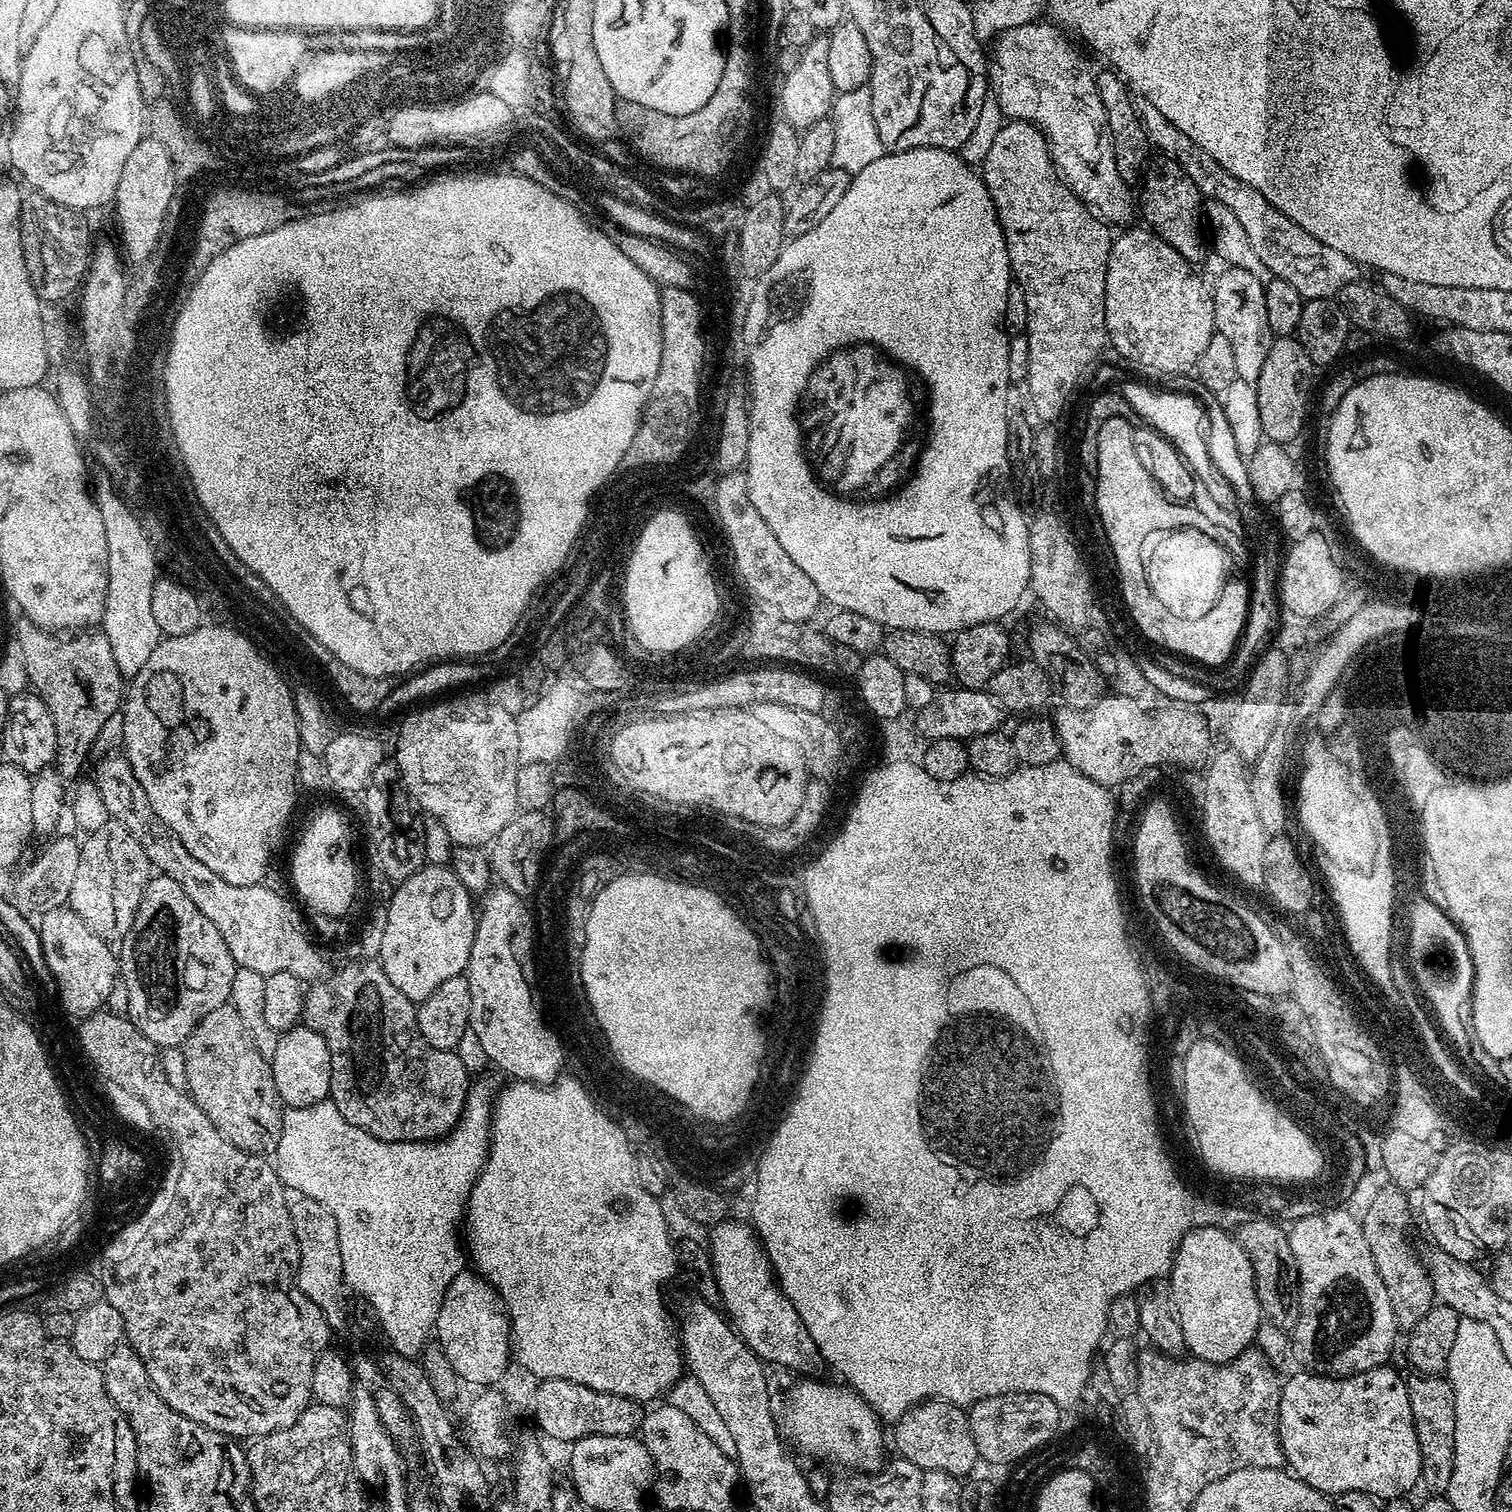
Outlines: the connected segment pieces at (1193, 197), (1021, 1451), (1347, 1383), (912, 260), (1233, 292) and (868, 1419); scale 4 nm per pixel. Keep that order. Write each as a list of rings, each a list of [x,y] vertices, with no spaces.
[[[1167,158],[1156,159],[1153,159],[1142,173],[1140,196],[1138,192],[1139,215],[1141,212],[1145,220],[1143,223],[1167,244],[1174,246],[1174,250],[1178,250],[1178,254],[1182,254],[1182,258],[1186,258],[1189,264],[1200,266],[1204,255],[1209,255],[1210,248],[1202,227],[1202,197],[1198,186],[1194,186],[1190,174],[1186,174],[1186,170],[1178,166],[1178,162]]]
[[[998,1394],[990,1398],[982,1398],[977,1404],[971,1405],[967,1409],[967,1414],[970,1430],[974,1434],[974,1442],[978,1446],[980,1460],[984,1462],[989,1460],[992,1464],[1008,1464],[1011,1460],[1016,1460],[1015,1462],[1023,1461],[1027,1457],[1029,1448],[1035,1447],[1044,1439],[1048,1439],[1049,1433],[1053,1432],[1057,1422],[1056,1407],[1053,1407],[1048,1399],[1032,1396],[1031,1394],[1018,1394],[1017,1396],[1007,1397]]]
[[[1381,1366],[1374,1370],[1366,1370],[1353,1376],[1318,1376],[1315,1372],[1300,1370],[1297,1376],[1283,1381],[1280,1389],[1280,1417],[1276,1425],[1280,1428],[1280,1445],[1284,1451],[1287,1467],[1291,1469],[1297,1480],[1308,1484],[1314,1490],[1325,1494],[1342,1492],[1365,1492],[1377,1498],[1400,1498],[1412,1487],[1417,1487],[1420,1479],[1420,1451],[1418,1450],[1418,1434],[1414,1430],[1414,1414],[1410,1414],[1410,1398],[1405,1377],[1399,1376],[1392,1366]]]
[[[915,148],[915,149],[914,149],[914,150],[906,150],[906,151],[905,151],[905,152],[894,152],[894,153],[891,153],[891,154],[885,154],[885,155],[882,155],[882,156],[880,156],[880,157],[879,157],[879,158],[878,158],[878,162],[870,162],[870,166],[866,166],[866,170],[862,170],[862,171],[861,171],[861,172],[857,172],[857,173],[855,173],[855,175],[853,175],[853,176],[852,176],[852,181],[851,181],[851,182],[850,182],[850,186],[849,186],[849,187],[848,187],[848,189],[847,189],[847,190],[846,190],[846,194],[842,194],[842,199],[840,199],[840,200],[839,200],[839,202],[838,202],[838,206],[834,206],[834,210],[830,210],[830,214],[826,214],[826,218],[822,218],[822,222],[818,222],[818,226],[814,226],[814,230],[810,230],[810,231],[809,231],[809,232],[807,232],[807,233],[806,233],[806,234],[802,234],[802,235],[801,235],[801,236],[794,236],[794,237],[791,237],[791,239],[789,239],[789,240],[788,240],[788,241],[787,241],[787,246],[788,246],[788,247],[789,247],[789,248],[790,248],[790,250],[789,250],[789,252],[784,252],[784,266],[782,266],[782,268],[778,268],[778,272],[776,272],[776,276],[768,276],[768,284],[760,284],[760,318],[770,318],[770,316],[772,316],[772,321],[770,321],[770,322],[769,322],[769,324],[768,324],[768,325],[766,325],[766,326],[765,326],[765,328],[764,328],[764,325],[763,325],[763,327],[761,327],[761,328],[760,328],[760,329],[759,329],[759,331],[757,331],[757,333],[756,333],[756,346],[755,346],[755,354],[756,354],[756,358],[755,358],[755,360],[754,360],[754,361],[753,361],[753,364],[752,364],[752,373],[753,373],[753,377],[754,377],[754,383],[753,383],[753,387],[752,387],[752,418],[753,418],[753,421],[754,421],[754,425],[753,425],[753,427],[752,427],[752,432],[753,432],[753,433],[752,433],[752,452],[751,452],[751,454],[750,454],[750,455],[748,455],[748,457],[750,457],[750,458],[751,458],[751,459],[752,459],[752,469],[750,469],[750,470],[749,470],[749,474],[750,474],[750,475],[752,475],[752,500],[757,500],[757,501],[758,501],[758,506],[759,506],[759,508],[760,508],[760,513],[762,513],[762,515],[764,515],[764,516],[768,516],[768,524],[772,524],[772,525],[773,525],[773,526],[774,526],[774,527],[775,527],[775,528],[776,528],[776,535],[778,535],[778,530],[792,530],[792,536],[796,536],[796,542],[794,542],[794,544],[792,544],[792,546],[788,546],[788,549],[786,549],[786,554],[790,554],[790,558],[794,558],[794,562],[795,562],[795,563],[796,563],[796,564],[797,564],[797,565],[798,565],[798,566],[799,566],[799,567],[800,567],[800,568],[801,568],[801,570],[803,570],[803,571],[804,571],[804,573],[806,573],[806,578],[810,578],[810,582],[814,582],[814,586],[818,586],[818,590],[819,590],[819,591],[820,591],[820,595],[821,595],[821,597],[823,597],[823,599],[824,599],[824,600],[825,600],[825,601],[827,601],[827,603],[828,603],[828,600],[829,600],[829,602],[830,602],[830,603],[832,603],[832,604],[833,604],[833,605],[832,605],[832,606],[831,606],[831,607],[832,607],[832,608],[833,608],[833,609],[836,609],[836,610],[843,610],[843,611],[845,611],[845,612],[857,612],[857,613],[858,613],[858,614],[866,614],[866,618],[874,618],[874,622],[878,622],[878,623],[879,623],[879,624],[883,624],[883,625],[884,625],[884,627],[885,627],[885,629],[888,629],[888,630],[891,630],[891,629],[894,629],[894,628],[913,628],[913,629],[914,629],[914,630],[918,630],[918,631],[919,631],[919,632],[935,632],[935,633],[937,633],[937,634],[949,634],[949,633],[948,633],[948,632],[950,632],[950,634],[956,634],[956,633],[958,633],[958,632],[960,632],[960,630],[961,630],[961,629],[965,629],[965,628],[969,628],[969,627],[971,627],[971,626],[972,626],[972,625],[973,625],[973,624],[978,624],[978,623],[986,623],[986,622],[996,622],[996,621],[999,621],[999,620],[1000,620],[1000,619],[1001,619],[1001,618],[1002,618],[1002,617],[999,617],[999,616],[1004,616],[1004,615],[1006,615],[1006,614],[1007,614],[1007,612],[1008,612],[1008,611],[1010,611],[1010,610],[1011,610],[1011,608],[1012,608],[1012,607],[1014,607],[1014,606],[1015,606],[1015,604],[1016,604],[1016,603],[1018,603],[1018,602],[1019,602],[1019,600],[1020,600],[1020,599],[1022,599],[1022,598],[1023,598],[1023,596],[1024,596],[1024,591],[1025,591],[1025,592],[1026,592],[1026,593],[1027,593],[1027,592],[1028,592],[1028,591],[1029,591],[1029,588],[1030,588],[1030,581],[1031,581],[1031,578],[1032,578],[1032,576],[1031,576],[1031,575],[1030,575],[1030,573],[1029,573],[1029,571],[1027,571],[1027,570],[1026,570],[1026,546],[1025,546],[1025,545],[1023,545],[1023,540],[1024,540],[1024,525],[1021,525],[1021,524],[1016,524],[1016,514],[1014,514],[1014,512],[1012,512],[1012,510],[1010,510],[1010,508],[1008,508],[1008,502],[1006,502],[1006,500],[992,500],[992,484],[984,484],[984,476],[1000,476],[1000,442],[1002,442],[1002,440],[1000,440],[1000,438],[1006,438],[1006,437],[1004,437],[1004,436],[1002,436],[1002,434],[1004,434],[1004,430],[1005,430],[1005,429],[1006,429],[1006,428],[1007,428],[1007,427],[1008,427],[1008,425],[1009,425],[1009,423],[1010,423],[1010,415],[1009,415],[1009,416],[1008,416],[1008,390],[1010,390],[1010,383],[1009,383],[1009,381],[1008,381],[1008,376],[1007,376],[1007,352],[1008,352],[1008,342],[1009,342],[1009,339],[1010,339],[1010,337],[1009,337],[1009,335],[1008,335],[1008,333],[1007,333],[1007,332],[1005,332],[1005,330],[1004,330],[1004,311],[1005,311],[1005,310],[1006,310],[1006,294],[1007,294],[1007,293],[1008,293],[1008,291],[1009,291],[1009,290],[1010,290],[1010,286],[1011,286],[1011,285],[1012,285],[1012,283],[1014,283],[1014,277],[1013,277],[1013,274],[1012,274],[1012,263],[1011,263],[1011,262],[1010,262],[1010,258],[1009,258],[1009,257],[1008,257],[1008,251],[1007,251],[1007,250],[1006,250],[1006,238],[1005,238],[1005,237],[1004,237],[1004,232],[1003,232],[1003,231],[1002,231],[1002,229],[1000,229],[1000,221],[999,221],[999,220],[997,220],[997,218],[996,218],[996,207],[995,207],[995,206],[994,206],[994,202],[993,202],[993,201],[992,201],[992,199],[991,199],[991,198],[990,198],[990,194],[989,194],[989,193],[988,193],[988,191],[987,191],[987,190],[986,190],[986,186],[985,186],[985,185],[984,185],[984,182],[983,182],[983,179],[982,179],[982,176],[981,176],[981,173],[980,173],[980,172],[979,172],[979,171],[976,171],[976,170],[973,170],[973,169],[972,169],[972,168],[971,168],[971,167],[969,167],[969,165],[967,165],[967,164],[965,164],[965,163],[964,163],[964,161],[963,161],[963,160],[961,160],[961,159],[960,159],[960,157],[959,157],[959,155],[957,155],[957,153],[956,153],[956,152],[955,152],[955,151],[952,151],[952,150],[949,150],[949,149],[946,149],[946,148]]]
[[[1225,267],[1223,271],[1216,284],[1211,285],[1215,332],[1228,339],[1238,369],[1238,380],[1255,385],[1258,374],[1262,374],[1262,365],[1266,363],[1266,354],[1270,354],[1274,339],[1270,322],[1266,319],[1264,284],[1246,270]]]
[[[804,1378],[788,1392],[788,1401],[784,1404],[784,1420],[792,1424],[792,1444],[804,1456],[813,1456],[816,1460],[829,1460],[832,1464],[845,1464],[845,1469],[860,1474],[880,1471],[886,1463],[884,1457],[884,1428],[875,1409],[859,1396],[855,1390],[843,1382],[823,1384],[820,1378]]]

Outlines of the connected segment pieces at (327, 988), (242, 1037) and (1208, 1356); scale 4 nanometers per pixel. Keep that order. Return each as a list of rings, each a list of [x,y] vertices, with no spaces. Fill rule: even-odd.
[[[379,963],[372,968],[352,969],[338,977],[326,977],[313,983],[304,993],[303,1027],[314,1030],[314,1034],[322,1034],[322,1038],[326,1038],[326,1050],[330,1050],[330,1099],[334,1102],[338,1114],[342,1114],[342,1118],[346,1118],[346,1122],[366,1130],[380,1140],[427,1142],[447,1137],[459,1122],[460,1115],[464,1113],[464,1104],[468,1101],[470,1079],[468,1080],[468,1068],[464,1065],[463,1058],[455,1056],[457,1053],[452,1050],[447,1052],[438,1050],[434,1046],[430,1046],[426,1042],[426,1038],[422,1038],[416,1021],[416,1010],[417,1005],[410,998],[406,998],[406,994],[402,994],[402,990],[398,990],[398,986],[394,986],[390,982],[390,978],[386,978]]]
[[[231,1004],[210,1010],[182,1045],[186,1091],[231,1144],[255,1156],[275,1153],[285,1109],[274,1086],[269,1060],[258,1052],[241,1016]]]
[[[1216,1226],[1193,1227],[1176,1248],[1170,1273],[1170,1295],[1176,1317],[1180,1319],[1184,1347],[1195,1359],[1226,1364],[1247,1348],[1253,1347],[1256,1331],[1262,1325],[1260,1299],[1256,1289],[1254,1266],[1235,1235]]]

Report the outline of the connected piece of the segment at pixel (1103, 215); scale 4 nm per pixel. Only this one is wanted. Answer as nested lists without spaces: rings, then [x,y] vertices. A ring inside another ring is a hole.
[[[1039,20],[1012,27],[995,39],[994,56],[991,55],[989,67],[990,88],[995,103],[999,104],[1009,121],[1026,120],[1039,128],[1048,141],[1048,153],[1060,179],[1101,220],[1115,226],[1130,219],[1132,212],[1134,216],[1134,196],[1128,193],[1131,192],[1130,185],[1118,174],[1110,126],[1098,94],[1095,71],[1092,72],[1087,60],[1062,37],[1056,27],[1044,23]]]

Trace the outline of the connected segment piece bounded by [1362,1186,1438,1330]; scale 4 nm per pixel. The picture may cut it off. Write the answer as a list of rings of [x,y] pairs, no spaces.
[[[1388,1186],[1385,1192],[1380,1192],[1372,1201],[1368,1204],[1368,1209],[1365,1210],[1364,1216],[1362,1215],[1362,1223],[1364,1225],[1364,1237],[1366,1242],[1370,1246],[1370,1254],[1374,1258],[1374,1262],[1378,1266],[1378,1278],[1382,1278],[1382,1286],[1386,1286],[1386,1295],[1390,1297],[1390,1306],[1394,1306],[1394,1318],[1396,1319],[1396,1327],[1400,1330],[1411,1330],[1414,1326],[1418,1326],[1418,1322],[1421,1321],[1422,1317],[1426,1315],[1426,1310],[1430,1310],[1433,1304],[1437,1303],[1437,1297],[1434,1289],[1432,1288],[1432,1280],[1428,1275],[1428,1269],[1425,1267],[1425,1261],[1419,1256],[1416,1257],[1416,1252],[1412,1249],[1412,1244],[1408,1241],[1408,1231],[1412,1228],[1412,1212],[1414,1216],[1414,1208],[1408,1205],[1408,1200],[1403,1191],[1395,1186]]]

